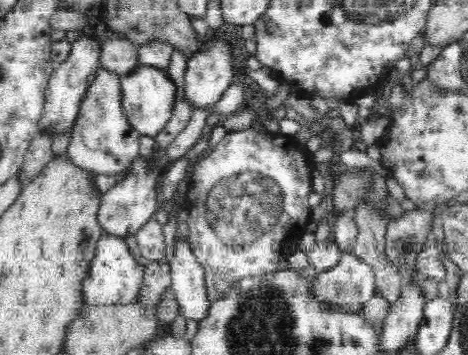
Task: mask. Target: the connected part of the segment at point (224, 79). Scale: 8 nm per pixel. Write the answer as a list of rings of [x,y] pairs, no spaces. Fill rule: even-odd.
[[[228,41],[206,42],[208,51],[194,55],[187,60],[187,68],[184,75],[184,84],[181,90],[182,102],[192,111],[210,109],[213,104],[222,98],[224,91],[231,85],[235,74],[235,66],[230,58]]]

